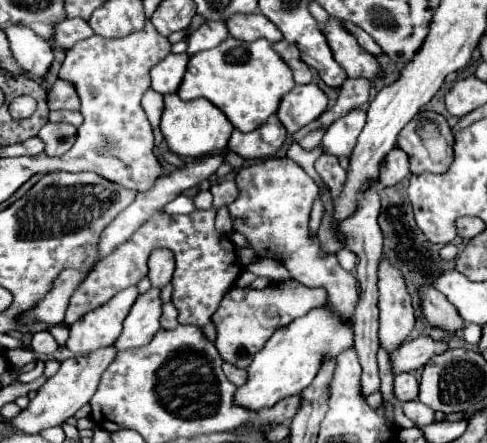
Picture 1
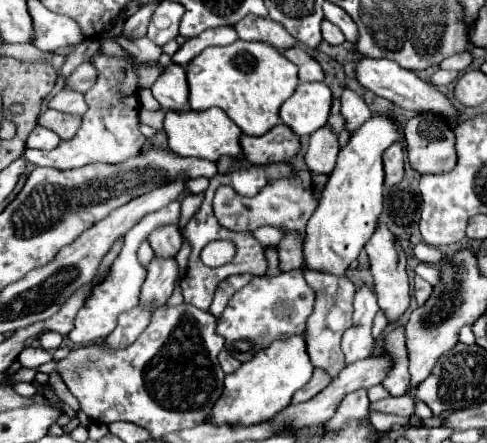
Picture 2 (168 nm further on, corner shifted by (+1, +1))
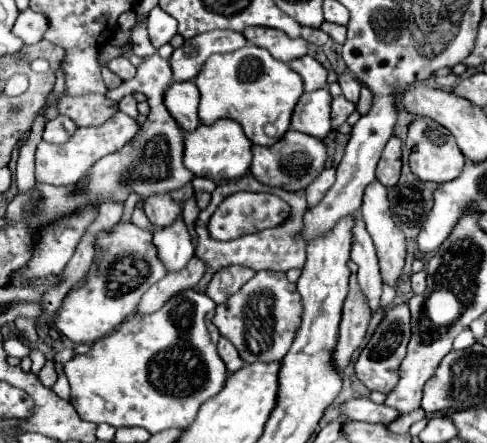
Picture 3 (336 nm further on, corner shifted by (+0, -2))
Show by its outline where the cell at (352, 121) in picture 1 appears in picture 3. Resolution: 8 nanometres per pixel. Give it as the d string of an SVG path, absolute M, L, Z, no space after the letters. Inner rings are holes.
M341 74L337 82L339 82L339 86L341 86L345 98L357 106L359 94L361 94L361 84L353 78L353 74Z

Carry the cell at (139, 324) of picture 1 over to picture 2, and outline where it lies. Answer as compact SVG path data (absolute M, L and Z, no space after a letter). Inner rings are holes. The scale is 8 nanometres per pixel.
M156 257L148 265L148 277L142 287L140 303L156 301L156 305L164 305L174 291L178 279L178 263L174 257Z

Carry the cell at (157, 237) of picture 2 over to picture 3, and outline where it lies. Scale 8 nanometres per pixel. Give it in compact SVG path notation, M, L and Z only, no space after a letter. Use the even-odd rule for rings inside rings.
M169 194L151 196L149 200L145 200L145 214L155 230L163 230L181 216L181 208L171 200Z

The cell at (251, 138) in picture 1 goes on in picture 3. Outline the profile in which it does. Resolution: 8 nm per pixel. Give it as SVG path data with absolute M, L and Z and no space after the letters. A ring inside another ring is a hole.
M287 130L285 136L275 142L273 146L251 146L253 152L253 162L251 162L251 174L269 186L289 186L291 190L303 190L305 186L309 186L313 182L313 176L317 176L317 172L323 170L323 164L327 160L327 152L325 152L325 144L319 138L307 136L303 132L295 132L295 130Z

